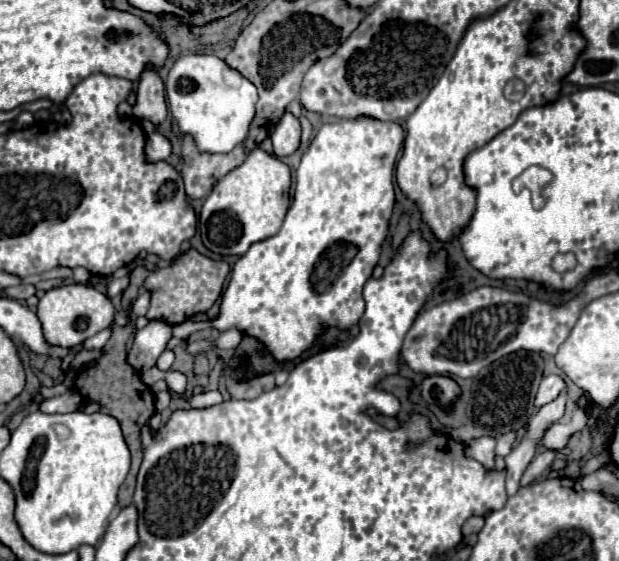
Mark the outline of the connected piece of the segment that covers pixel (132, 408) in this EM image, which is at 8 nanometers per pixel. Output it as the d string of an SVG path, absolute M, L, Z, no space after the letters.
M129 323L127 327L119 327L119 325L111 325L111 327L113 327L113 335L111 335L109 343L105 345L105 355L95 365L81 371L81 375L77 377L77 389L87 401L97 401L101 405L103 413L119 419L119 425L123 427L123 437L127 439L127 445L131 451L131 469L119 491L119 505L127 507L133 501L135 477L137 477L137 471L139 471L139 465L143 459L143 447L141 447L143 419L149 419L155 413L155 397L153 397L151 389L141 381L139 373L125 361L125 357L127 357L125 343L135 331L133 323Z

